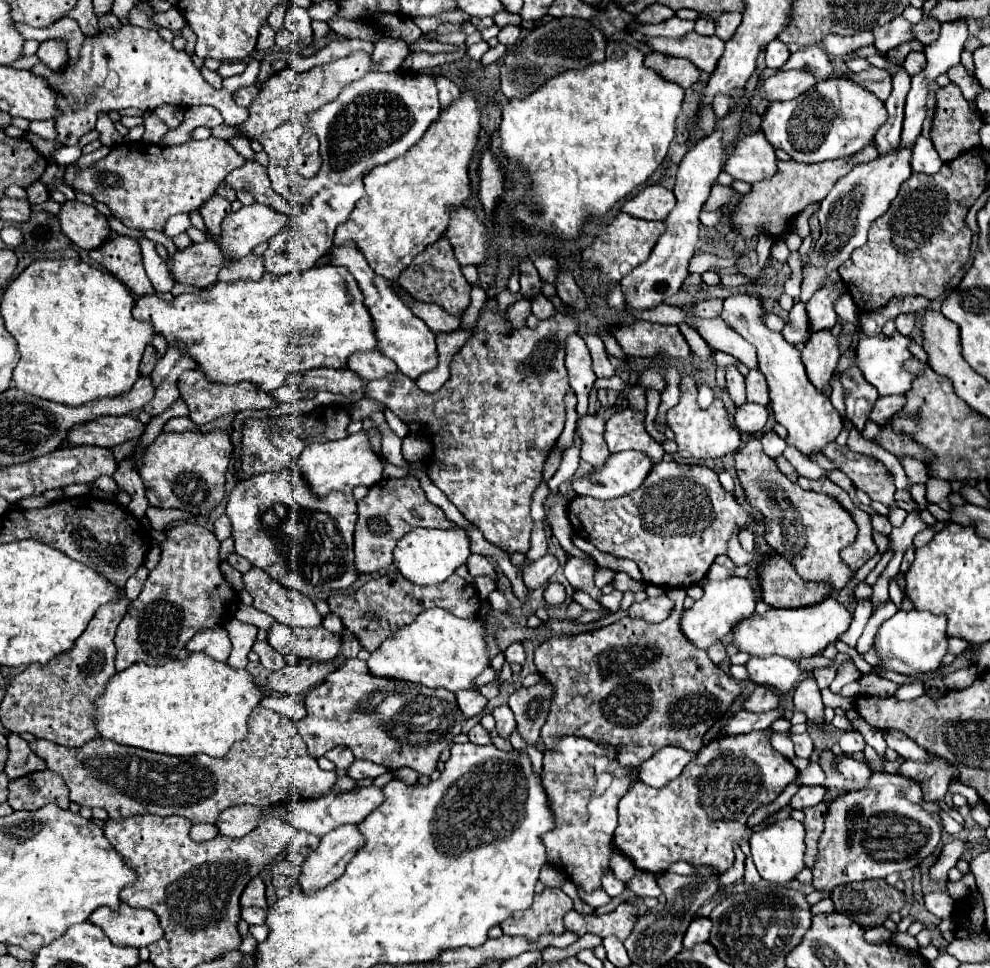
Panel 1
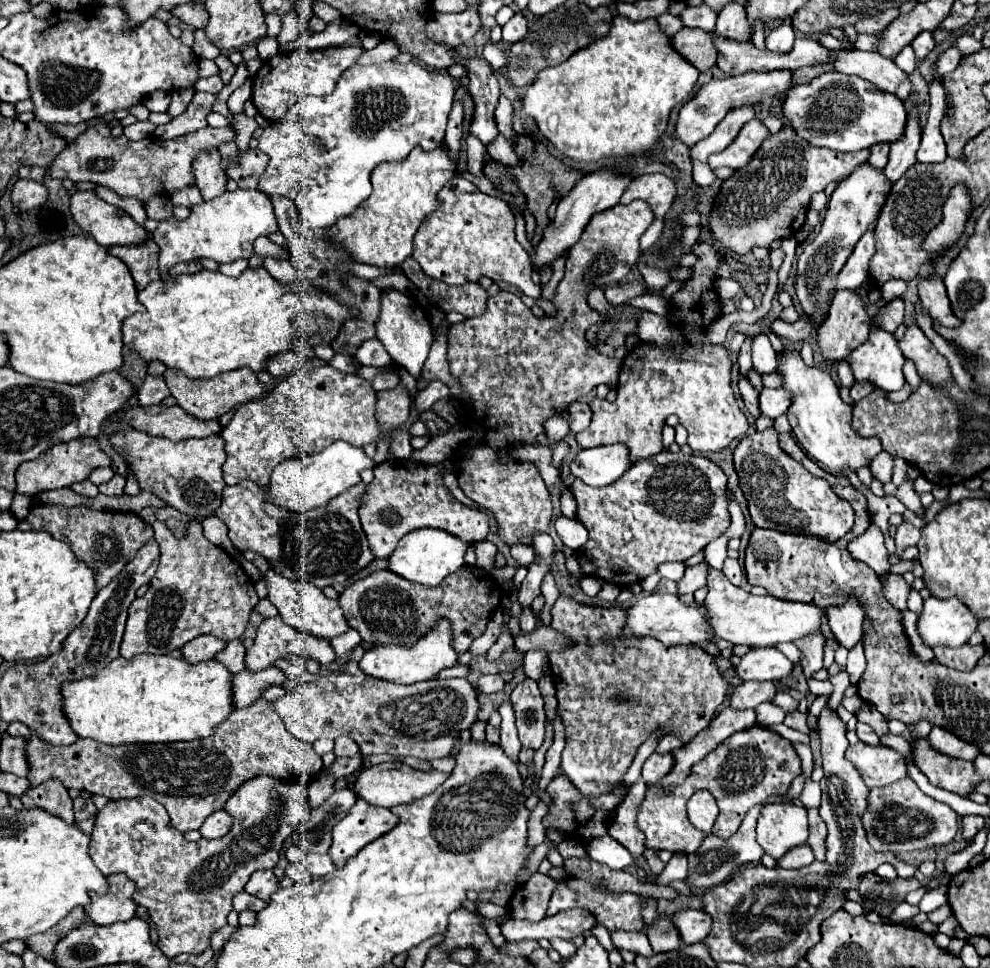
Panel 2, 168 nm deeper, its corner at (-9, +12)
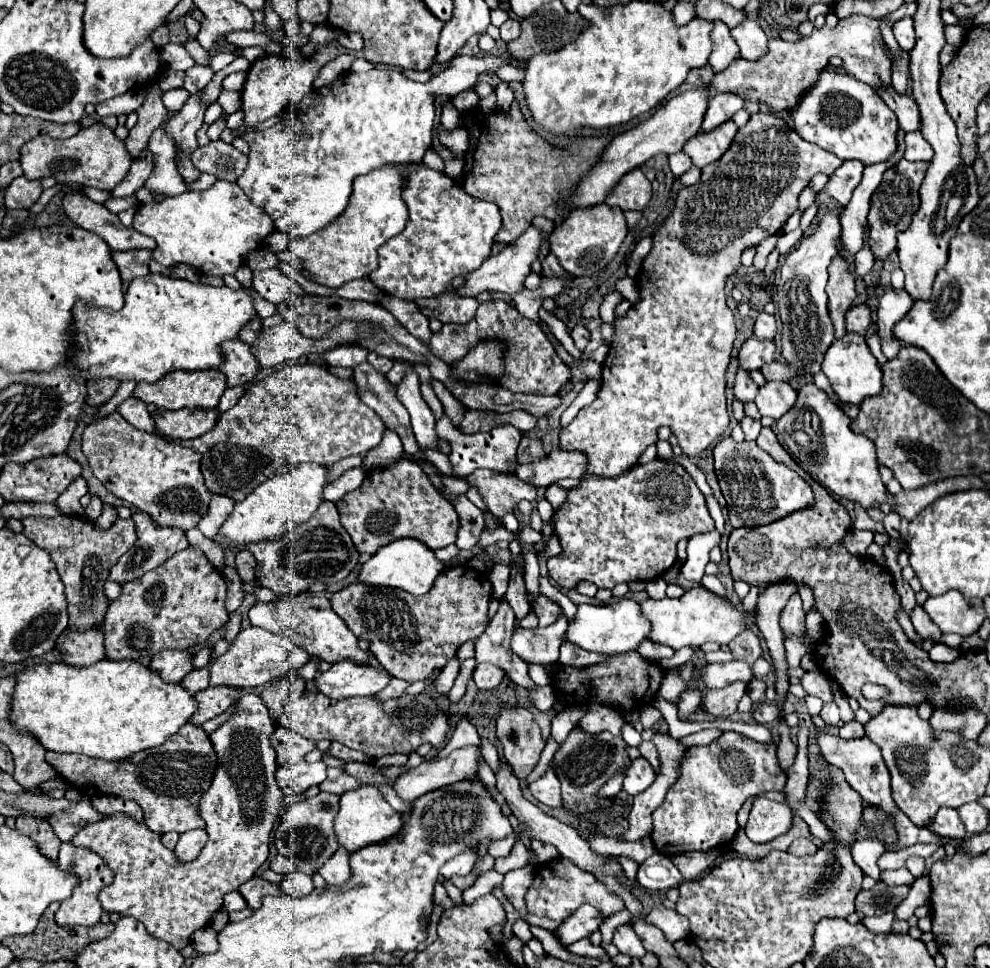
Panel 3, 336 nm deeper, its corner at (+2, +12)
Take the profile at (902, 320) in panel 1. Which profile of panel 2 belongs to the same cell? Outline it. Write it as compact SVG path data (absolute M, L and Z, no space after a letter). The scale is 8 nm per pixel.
M893 300L889 304L885 304L885 308L881 308L875 316L879 320L879 326L887 332L895 332L897 326L903 322L905 318L905 302L903 300Z

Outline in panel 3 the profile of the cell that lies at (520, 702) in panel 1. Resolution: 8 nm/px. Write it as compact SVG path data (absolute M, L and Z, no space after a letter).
M504 706L496 728L496 736L502 742L506 762L512 766L516 778L524 780L538 764L544 750L540 726L536 724L530 710L522 706Z

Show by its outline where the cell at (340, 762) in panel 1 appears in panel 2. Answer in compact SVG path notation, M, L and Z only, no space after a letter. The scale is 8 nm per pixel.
M341 736L341 738L335 740L333 752L335 752L335 756L355 756L355 754L359 754L359 746L351 738Z

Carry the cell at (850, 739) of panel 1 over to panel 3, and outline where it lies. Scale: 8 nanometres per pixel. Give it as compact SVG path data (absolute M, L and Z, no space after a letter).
M846 722L840 728L840 738L862 738L864 736L864 728L858 722Z

